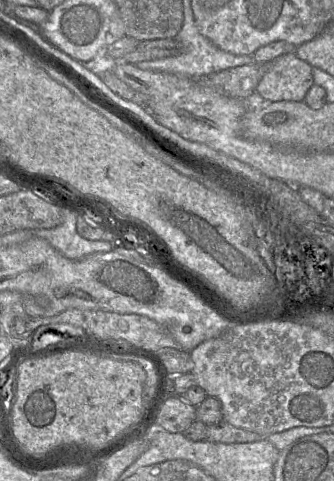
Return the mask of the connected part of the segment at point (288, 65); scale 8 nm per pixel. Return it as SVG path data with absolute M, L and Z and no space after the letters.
M295 52L279 56L268 64L268 71L259 81L256 92L269 102L301 102L314 85L312 68L309 63L300 59Z

